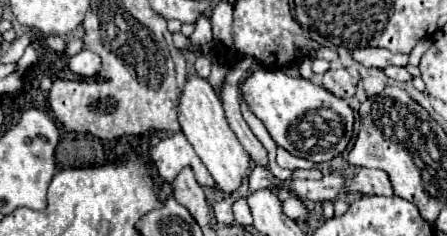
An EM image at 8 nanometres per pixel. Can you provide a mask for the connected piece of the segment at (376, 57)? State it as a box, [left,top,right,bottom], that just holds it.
[352,47,410,69]

